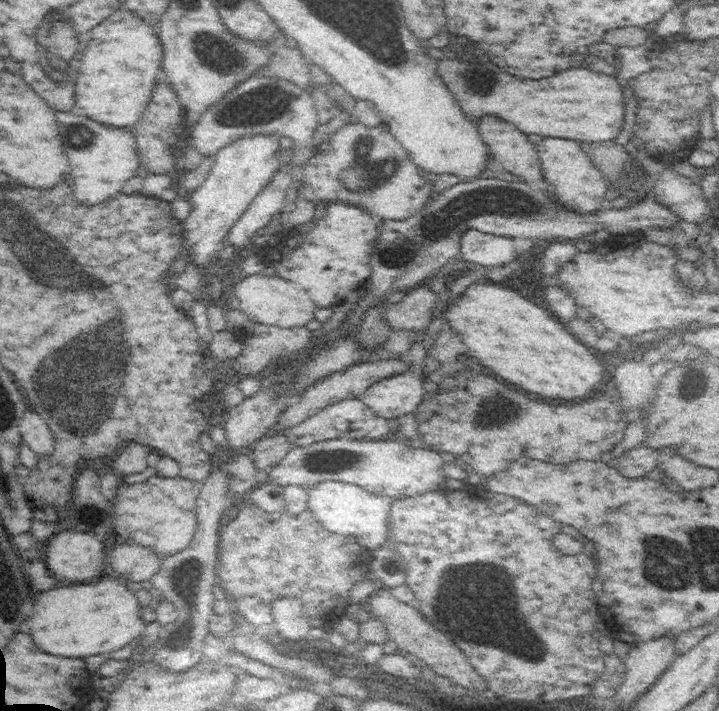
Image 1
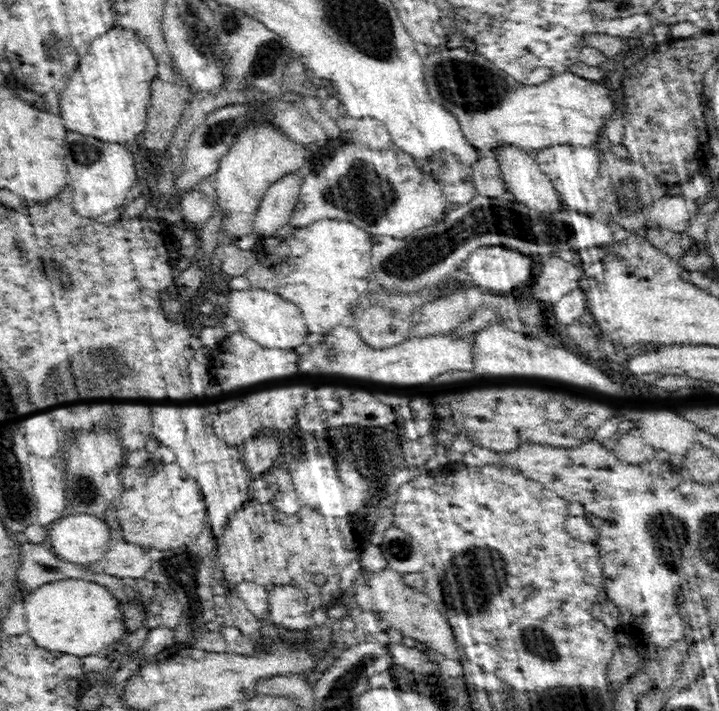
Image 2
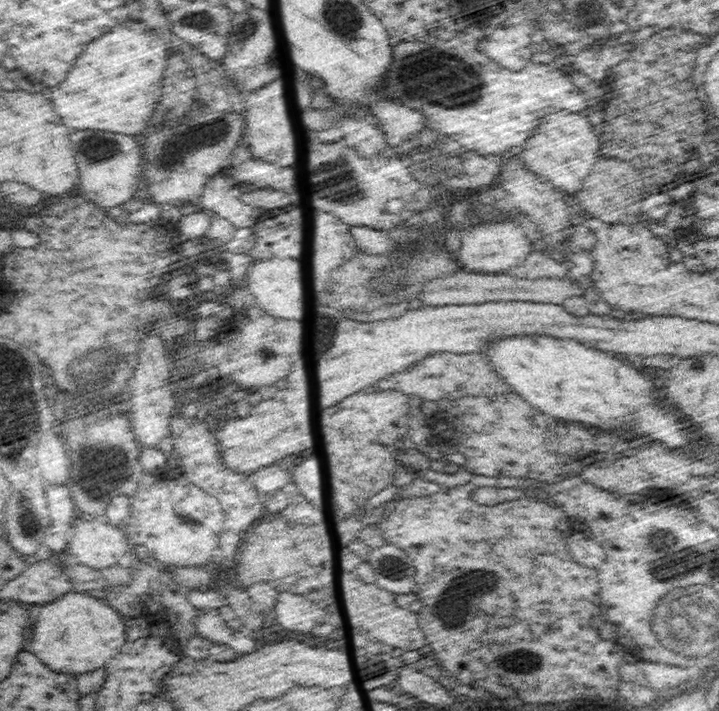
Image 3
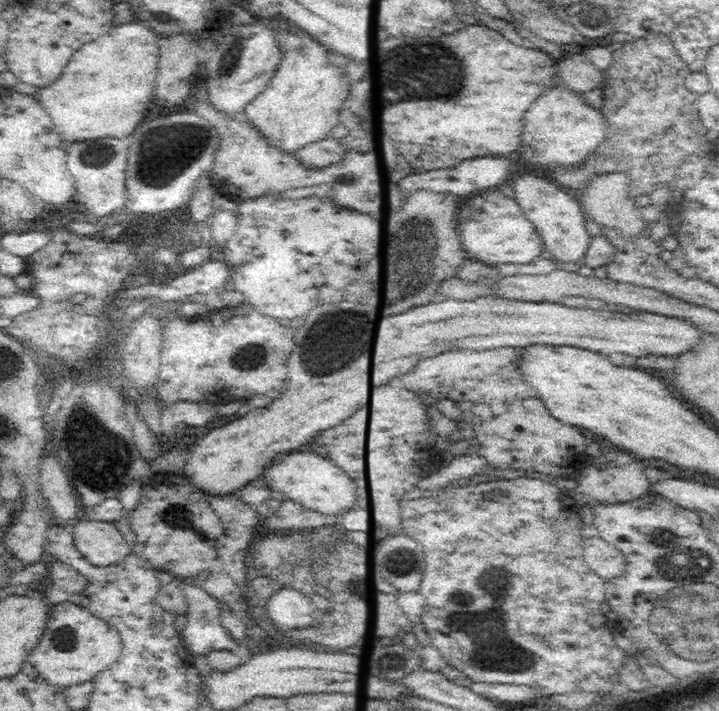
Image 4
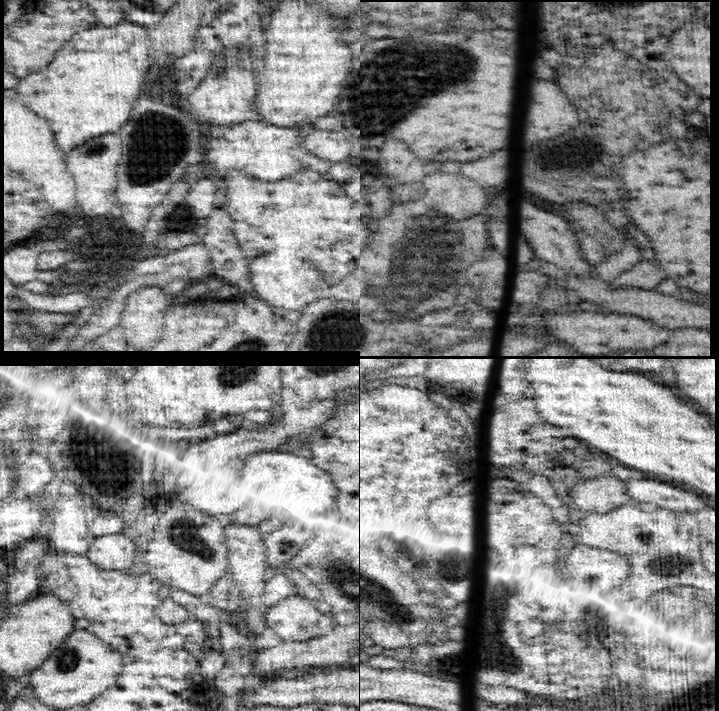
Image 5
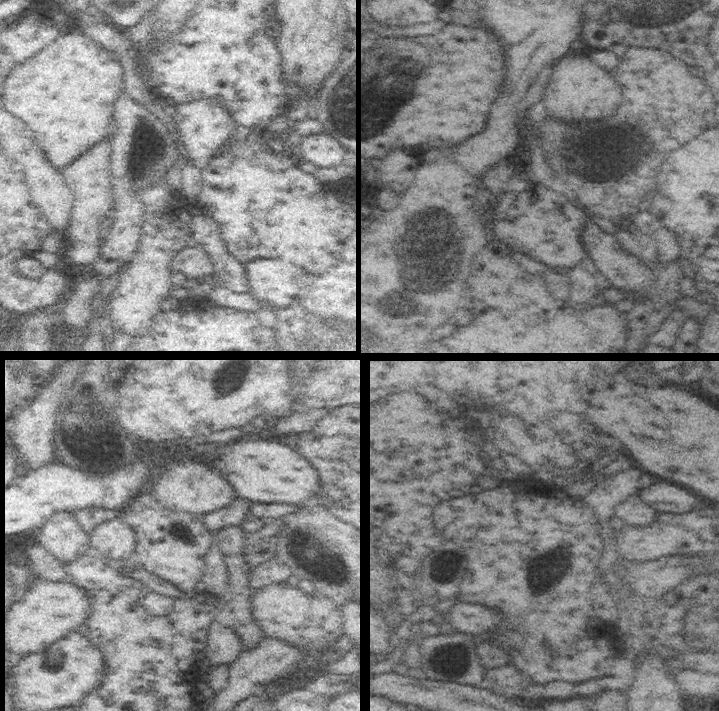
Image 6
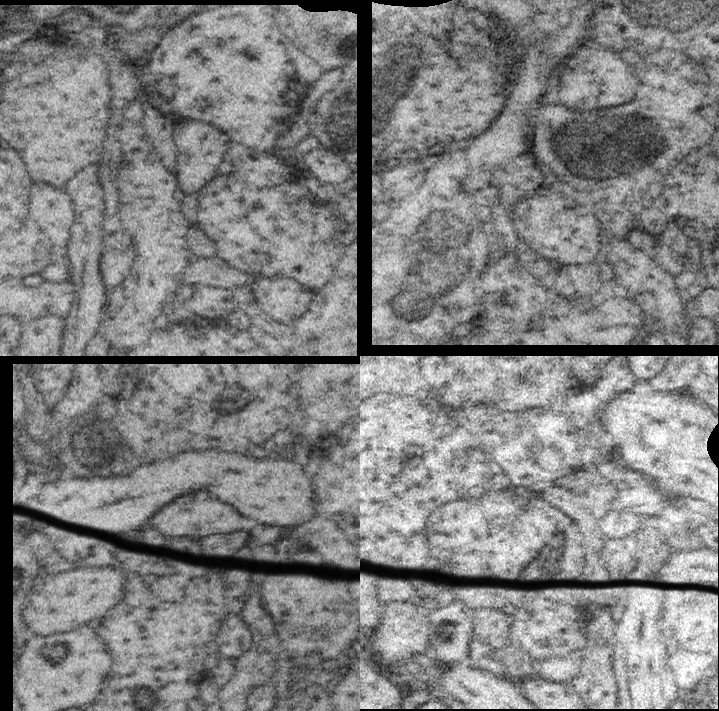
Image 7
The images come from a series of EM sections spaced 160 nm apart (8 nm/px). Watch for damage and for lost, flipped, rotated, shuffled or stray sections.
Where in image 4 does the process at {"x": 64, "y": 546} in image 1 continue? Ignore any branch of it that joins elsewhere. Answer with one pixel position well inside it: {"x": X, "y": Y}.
{"x": 100, "y": 542}

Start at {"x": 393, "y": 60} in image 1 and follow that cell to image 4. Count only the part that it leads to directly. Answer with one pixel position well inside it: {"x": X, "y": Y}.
{"x": 353, "y": 17}

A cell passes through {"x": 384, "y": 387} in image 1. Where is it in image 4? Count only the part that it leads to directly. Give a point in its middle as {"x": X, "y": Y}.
{"x": 376, "y": 449}

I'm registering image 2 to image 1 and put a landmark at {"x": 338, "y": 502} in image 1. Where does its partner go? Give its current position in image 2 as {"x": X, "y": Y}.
{"x": 338, "y": 487}

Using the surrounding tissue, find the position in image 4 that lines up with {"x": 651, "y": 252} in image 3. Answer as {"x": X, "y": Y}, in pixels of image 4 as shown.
{"x": 650, "y": 251}

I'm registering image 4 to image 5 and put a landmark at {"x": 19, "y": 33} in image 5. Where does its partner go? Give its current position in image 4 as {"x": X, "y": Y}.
{"x": 23, "y": 41}

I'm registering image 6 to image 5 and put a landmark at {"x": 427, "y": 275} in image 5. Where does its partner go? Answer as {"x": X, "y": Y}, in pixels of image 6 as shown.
{"x": 426, "y": 273}

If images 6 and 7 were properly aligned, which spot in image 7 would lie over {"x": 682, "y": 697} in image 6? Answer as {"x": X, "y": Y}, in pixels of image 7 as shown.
{"x": 672, "y": 683}

